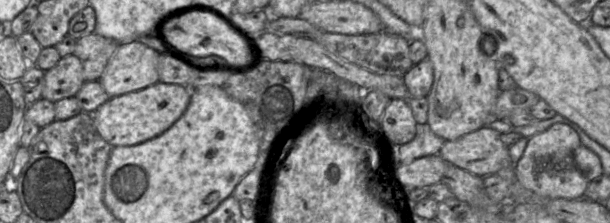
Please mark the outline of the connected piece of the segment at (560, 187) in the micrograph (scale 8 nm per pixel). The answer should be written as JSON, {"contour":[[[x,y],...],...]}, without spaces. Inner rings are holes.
{"contour":[[[555,123],[547,130],[528,139],[515,172],[520,183],[543,199],[581,199],[585,195],[588,181],[576,166],[573,152],[581,145],[576,131],[567,124]]]}

